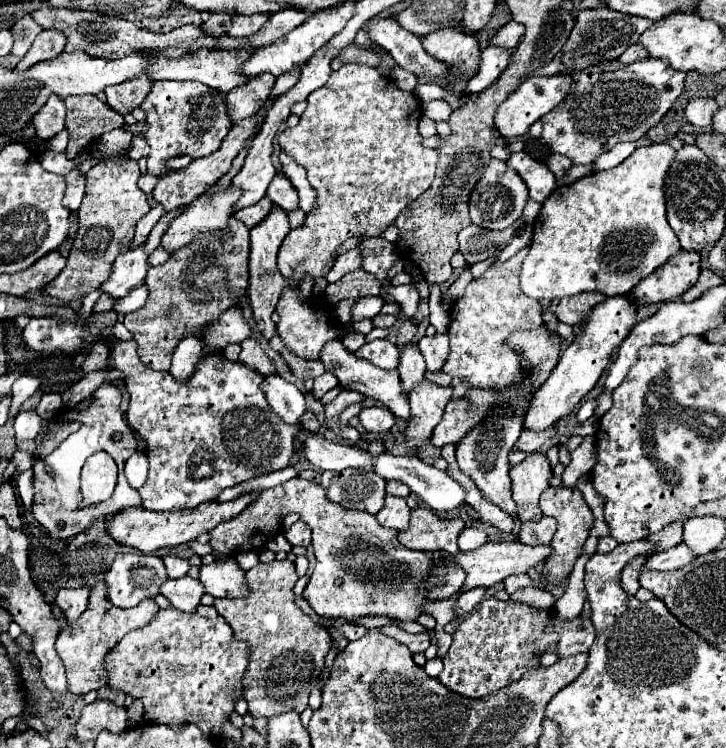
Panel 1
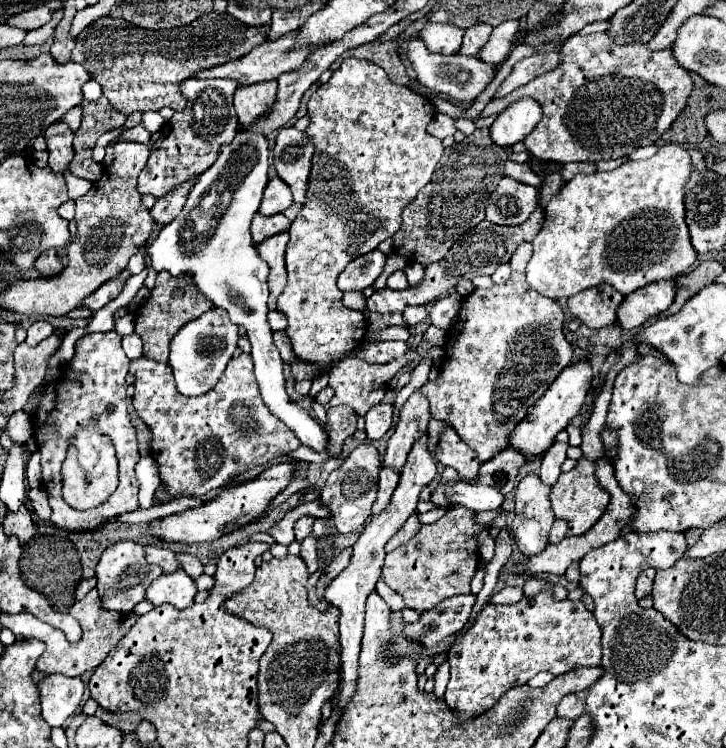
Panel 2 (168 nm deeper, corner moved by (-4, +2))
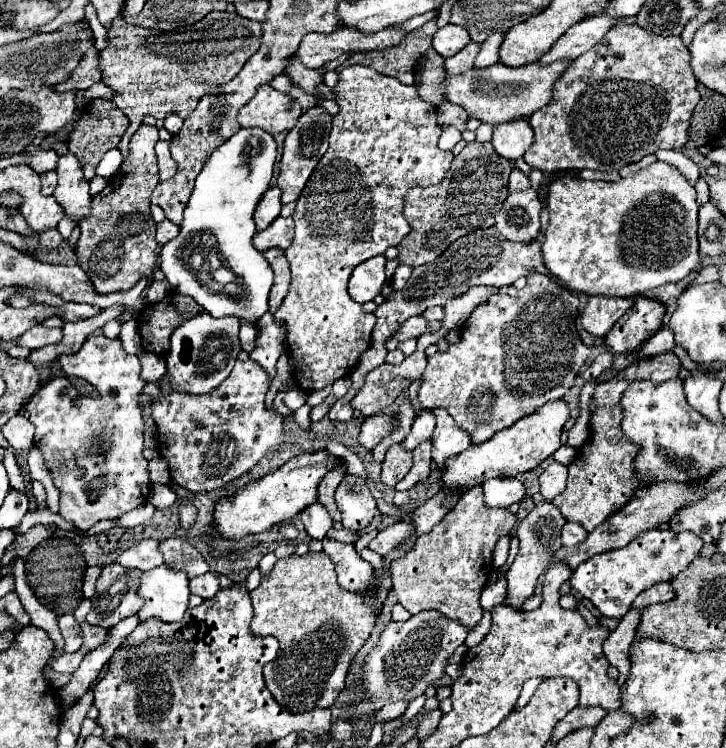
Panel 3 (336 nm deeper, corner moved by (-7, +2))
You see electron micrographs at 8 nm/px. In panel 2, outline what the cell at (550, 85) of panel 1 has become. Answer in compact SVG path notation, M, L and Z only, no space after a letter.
M523 98L517 104L511 104L503 110L491 124L491 138L497 146L509 148L521 142L541 120L541 108L535 100Z

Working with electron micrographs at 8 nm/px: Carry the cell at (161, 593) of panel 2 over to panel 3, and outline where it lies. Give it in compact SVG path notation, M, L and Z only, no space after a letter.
M166 564L144 572L138 590L144 598L144 606L138 610L140 620L156 616L164 622L178 622L188 610L188 576Z

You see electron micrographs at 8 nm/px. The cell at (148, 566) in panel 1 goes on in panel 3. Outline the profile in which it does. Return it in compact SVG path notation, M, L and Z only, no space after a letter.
M118 562L104 566L96 582L88 622L102 628L114 628L122 618L136 614L142 606L142 596L138 594L140 578L142 572L136 568L122 568Z

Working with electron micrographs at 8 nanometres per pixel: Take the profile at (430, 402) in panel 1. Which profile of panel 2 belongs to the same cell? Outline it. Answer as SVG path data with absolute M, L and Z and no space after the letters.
M421 436L421 440L409 452L407 464L401 470L401 480L399 480L399 472L397 470L385 468L385 466L381 468L379 478L377 478L377 500L373 504L373 518L369 520L369 524L365 526L365 530L359 534L359 540L353 546L353 558L349 562L349 566L325 590L325 600L329 604L335 604L341 610L341 620L339 620L339 630L341 630L341 686L337 690L337 698L333 700L333 706L339 712L339 718L337 718L335 726L339 724L339 720L343 716L343 710L347 708L347 704L349 704L353 692L355 692L355 686L357 686L357 660L359 660L359 648L361 648L361 636L363 636L365 600L367 600L369 592L375 588L377 578L381 576L383 558L385 558L383 546L401 528L401 524L405 524L405 520L415 512L417 502L419 502L421 488L425 484L429 484L435 478L435 474L437 474L435 458L425 448L425 440L427 438Z

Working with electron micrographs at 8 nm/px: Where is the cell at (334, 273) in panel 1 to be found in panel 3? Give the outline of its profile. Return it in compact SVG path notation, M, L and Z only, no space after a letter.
M380 254L354 268L348 282L348 292L356 302L364 304L368 300L374 300L374 296L382 290L386 282L384 266L386 266L386 258Z

